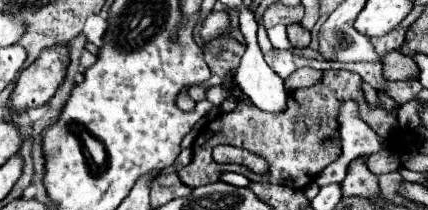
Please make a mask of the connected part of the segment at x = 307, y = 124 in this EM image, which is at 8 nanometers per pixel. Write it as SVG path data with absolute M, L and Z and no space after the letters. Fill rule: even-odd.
M328 70L324 72L324 80L316 86L310 88L300 88L290 92L288 96L288 108L278 114L268 114L260 112L254 104L248 100L242 100L236 110L230 114L220 114L214 122L208 122L196 142L194 142L194 158L188 166L178 171L182 183L190 188L204 186L204 184L214 184L220 180L222 172L238 172L244 174L246 178L254 182L270 182L270 184L282 184L294 190L306 188L330 162L338 158L338 148L330 144L330 138L338 134L338 108L344 100L356 100L360 104L360 118L364 120L374 120L370 124L376 126L386 126L386 124L398 124L396 116L386 112L382 106L376 110L370 110L362 88L360 88L362 78L354 72L344 72L344 70ZM218 144L230 144L238 148L246 148L258 156L262 156L270 164L270 174L254 174L244 166L238 164L216 164L212 158L212 150Z

